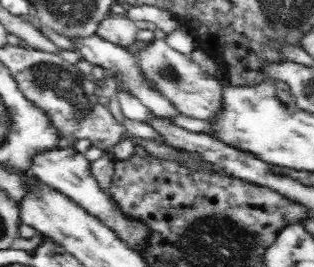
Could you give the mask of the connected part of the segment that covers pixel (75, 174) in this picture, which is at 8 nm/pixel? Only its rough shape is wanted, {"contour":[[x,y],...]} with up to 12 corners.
{"contour":[[73,146],[30,156],[29,172],[96,216],[128,246],[145,226],[113,210]]}

